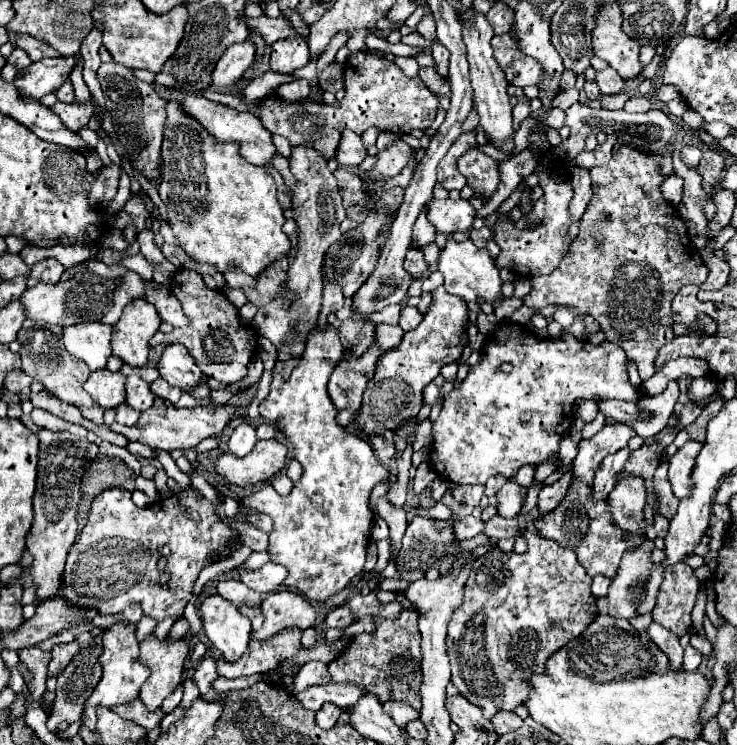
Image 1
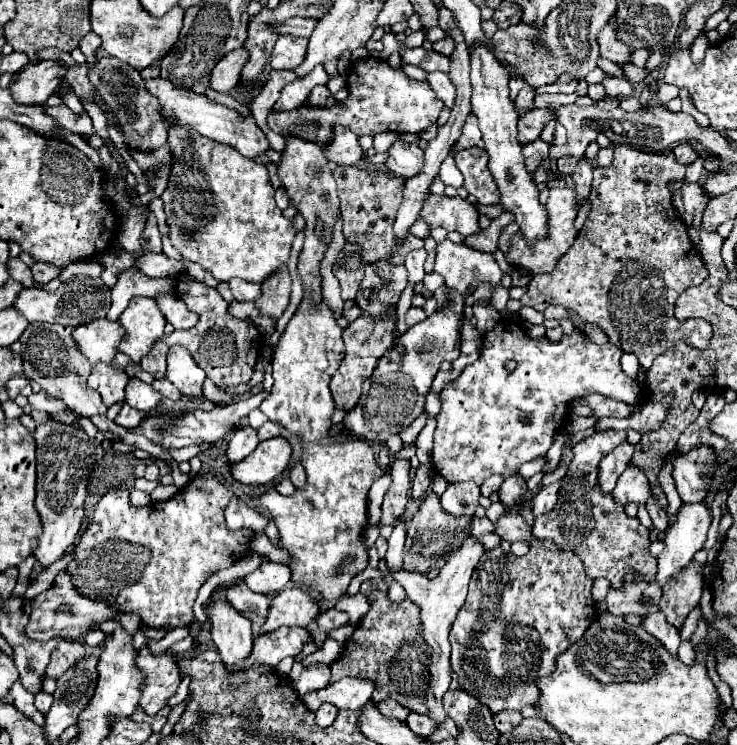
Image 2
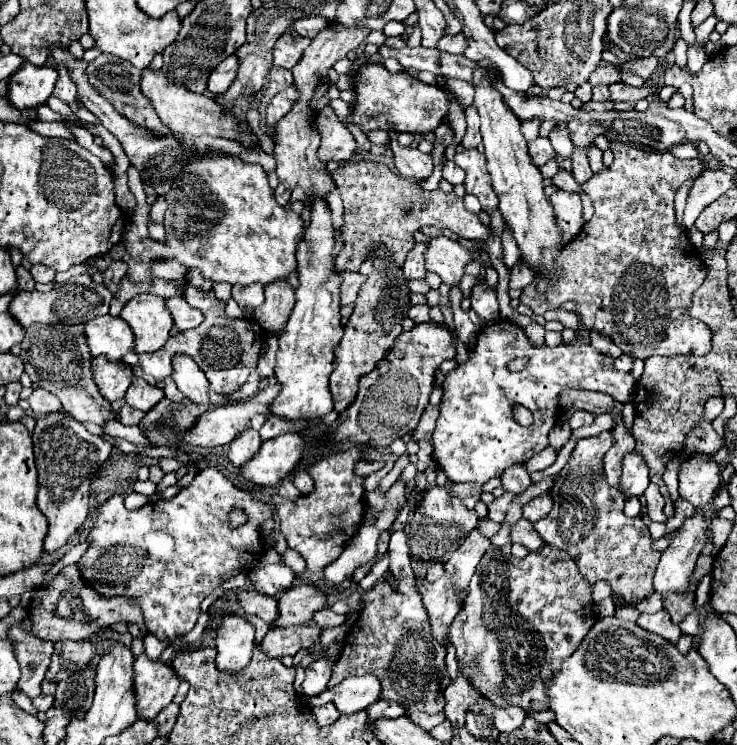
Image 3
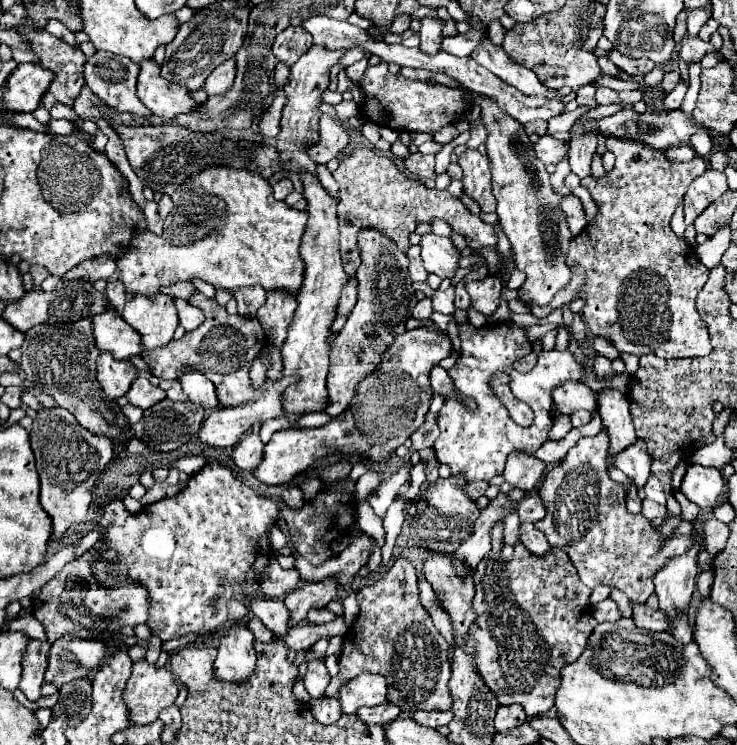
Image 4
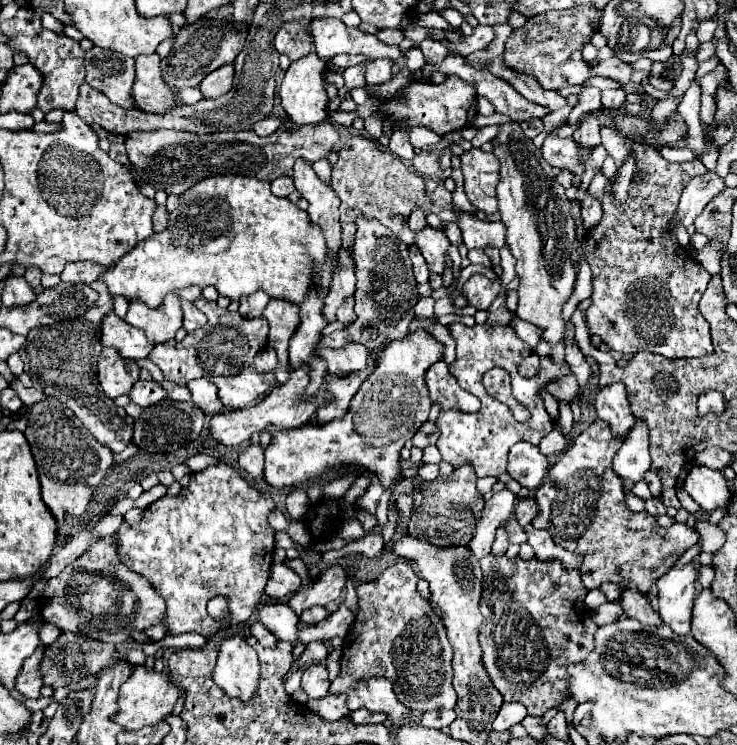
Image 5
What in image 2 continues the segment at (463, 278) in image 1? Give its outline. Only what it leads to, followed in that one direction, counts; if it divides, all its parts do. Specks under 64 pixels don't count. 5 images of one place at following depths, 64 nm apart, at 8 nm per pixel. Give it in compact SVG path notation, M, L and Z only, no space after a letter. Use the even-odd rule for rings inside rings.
M452 240L438 244L434 272L442 274L446 286L462 296L470 294L478 284L498 286L502 280L502 270L492 254L454 244Z

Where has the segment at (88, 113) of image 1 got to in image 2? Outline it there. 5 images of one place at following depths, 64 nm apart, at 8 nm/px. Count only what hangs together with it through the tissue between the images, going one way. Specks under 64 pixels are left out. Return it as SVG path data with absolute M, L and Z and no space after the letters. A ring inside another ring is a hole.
M64 104L52 106L52 108L46 106L46 114L54 116L54 120L58 120L60 126L64 126L66 130L70 130L70 132L74 132L74 134L94 132L88 114L76 114L76 112L72 112L72 110L70 110L68 106L64 106Z

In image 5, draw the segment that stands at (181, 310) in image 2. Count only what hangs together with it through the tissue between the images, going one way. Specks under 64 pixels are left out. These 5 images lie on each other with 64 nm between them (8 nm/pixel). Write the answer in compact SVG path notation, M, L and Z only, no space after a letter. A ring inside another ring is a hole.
M182 300L182 312L184 312L184 330L186 332L192 332L206 324L206 316L192 302Z

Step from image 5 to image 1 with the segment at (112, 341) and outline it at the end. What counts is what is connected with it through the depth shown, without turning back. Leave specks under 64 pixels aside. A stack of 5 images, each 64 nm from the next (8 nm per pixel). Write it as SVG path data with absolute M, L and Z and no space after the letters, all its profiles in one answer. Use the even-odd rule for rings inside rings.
M102 322L62 326L62 336L70 356L84 360L92 372L106 366L106 360L110 358L112 326Z

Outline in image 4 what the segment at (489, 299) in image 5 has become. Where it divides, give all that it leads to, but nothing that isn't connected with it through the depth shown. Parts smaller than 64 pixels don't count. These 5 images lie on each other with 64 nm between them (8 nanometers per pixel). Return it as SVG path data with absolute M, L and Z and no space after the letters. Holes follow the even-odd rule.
M486 276L484 280L470 280L466 282L466 292L472 298L472 308L476 308L486 318L492 318L500 304L502 282L494 276Z

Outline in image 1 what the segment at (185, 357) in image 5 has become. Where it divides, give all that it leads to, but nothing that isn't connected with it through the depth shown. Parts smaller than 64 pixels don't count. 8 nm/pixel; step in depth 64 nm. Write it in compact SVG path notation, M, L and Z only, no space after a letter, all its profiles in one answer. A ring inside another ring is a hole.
M186 268L176 270L174 280L172 280L172 292L180 300L182 310L186 312L188 326L174 328L168 334L158 332L150 340L150 344L156 346L160 342L180 342L188 348L196 366L206 376L210 376L222 384L238 382L246 376L246 364L254 358L256 334L254 334L254 330L238 324L238 310L234 308L234 304L230 304L226 300L226 296L220 290L210 290L206 286L196 286L196 284L204 284L204 280L198 272L186 270Z

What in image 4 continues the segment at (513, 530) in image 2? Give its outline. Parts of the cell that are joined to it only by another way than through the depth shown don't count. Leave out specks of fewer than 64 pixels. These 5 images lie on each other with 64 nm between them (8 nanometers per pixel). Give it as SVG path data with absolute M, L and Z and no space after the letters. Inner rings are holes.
M522 522L520 524L520 542L530 550L530 554L534 556L542 556L542 552L548 552L550 544L546 540L546 536L542 532L538 532L534 528L534 524L530 522Z

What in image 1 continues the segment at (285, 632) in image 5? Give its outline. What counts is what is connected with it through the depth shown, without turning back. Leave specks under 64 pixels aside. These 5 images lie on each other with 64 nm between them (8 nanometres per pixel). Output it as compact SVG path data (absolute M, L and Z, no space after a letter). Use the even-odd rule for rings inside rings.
M218 580L216 582L216 592L222 596L222 598L226 598L228 602L232 602L236 608L240 608L240 606L260 606L262 604L262 600L264 600L264 596L262 594L258 594L258 592L254 592L254 590L250 590L246 584L242 584L240 580Z

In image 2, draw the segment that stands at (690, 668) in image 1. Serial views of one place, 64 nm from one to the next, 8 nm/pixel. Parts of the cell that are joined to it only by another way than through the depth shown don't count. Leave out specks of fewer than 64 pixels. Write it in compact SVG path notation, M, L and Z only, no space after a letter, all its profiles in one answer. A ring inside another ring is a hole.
M682 642L680 644L680 650L678 650L678 658L686 664L686 666L692 666L696 662L696 650L690 642Z

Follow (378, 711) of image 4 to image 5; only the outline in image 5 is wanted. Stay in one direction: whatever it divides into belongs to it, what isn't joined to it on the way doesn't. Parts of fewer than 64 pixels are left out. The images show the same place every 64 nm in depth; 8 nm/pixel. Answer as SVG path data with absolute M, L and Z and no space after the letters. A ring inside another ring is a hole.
M360 708L360 710L352 712L350 718L352 718L354 724L384 724L388 720L386 714L382 714L382 712L370 712L366 708Z

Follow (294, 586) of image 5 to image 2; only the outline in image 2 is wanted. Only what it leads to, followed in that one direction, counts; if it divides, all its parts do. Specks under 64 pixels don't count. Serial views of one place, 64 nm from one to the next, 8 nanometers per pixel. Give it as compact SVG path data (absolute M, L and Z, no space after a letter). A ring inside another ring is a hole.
M264 562L260 568L256 568L252 574L244 578L244 584L250 590L266 594L266 596L278 594L290 584L290 568L286 564Z

